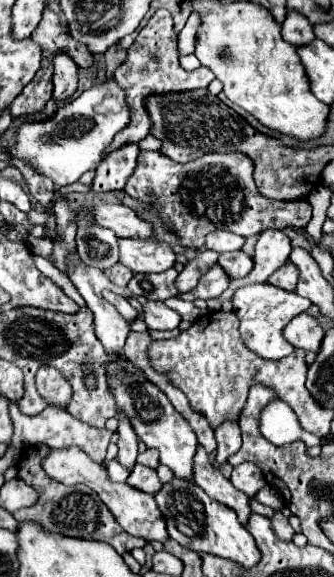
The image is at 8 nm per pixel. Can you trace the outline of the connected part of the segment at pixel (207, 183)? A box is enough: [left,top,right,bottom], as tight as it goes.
[125,151,311,247]

